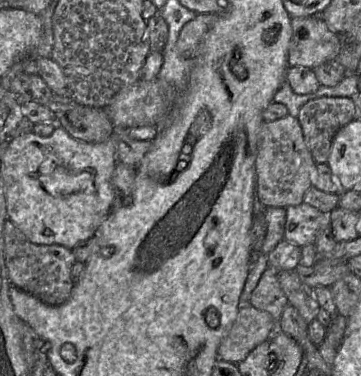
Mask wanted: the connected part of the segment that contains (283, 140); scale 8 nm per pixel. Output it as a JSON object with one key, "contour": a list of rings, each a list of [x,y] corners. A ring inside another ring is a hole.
{"contour":[[[290,114],[283,118],[264,121],[258,133],[258,153],[256,158],[257,196],[267,207],[289,207],[303,202],[305,193],[313,186],[313,175],[316,162],[307,147],[303,131],[297,117]]]}

